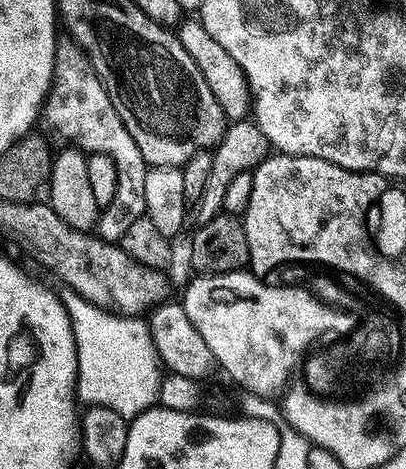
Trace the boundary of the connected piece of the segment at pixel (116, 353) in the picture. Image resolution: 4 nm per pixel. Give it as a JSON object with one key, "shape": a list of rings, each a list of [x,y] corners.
{"shape":[[[72,291],[63,300],[76,337],[78,398],[87,405],[111,407],[128,421],[154,406],[160,398],[163,366],[148,322],[100,309]]]}

